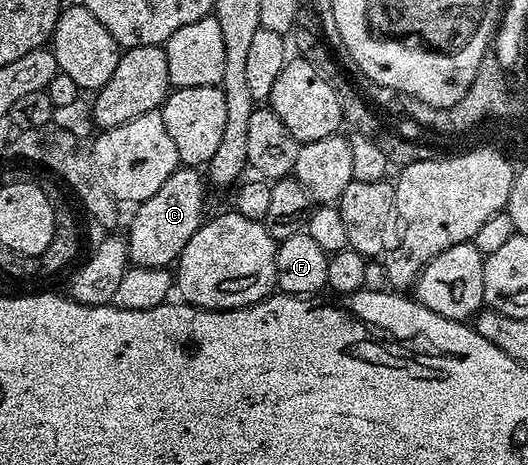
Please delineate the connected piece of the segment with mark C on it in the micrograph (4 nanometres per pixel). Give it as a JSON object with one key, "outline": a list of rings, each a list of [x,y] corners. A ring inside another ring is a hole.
{"outline":[[[180,166],[179,170],[172,173],[169,181],[165,181],[165,185],[161,185],[153,197],[134,208],[131,228],[125,231],[128,260],[137,267],[170,268],[185,245],[189,245],[189,237],[193,237],[193,233],[197,233],[205,221],[203,202],[207,199],[206,190],[204,176],[198,170]]]}

